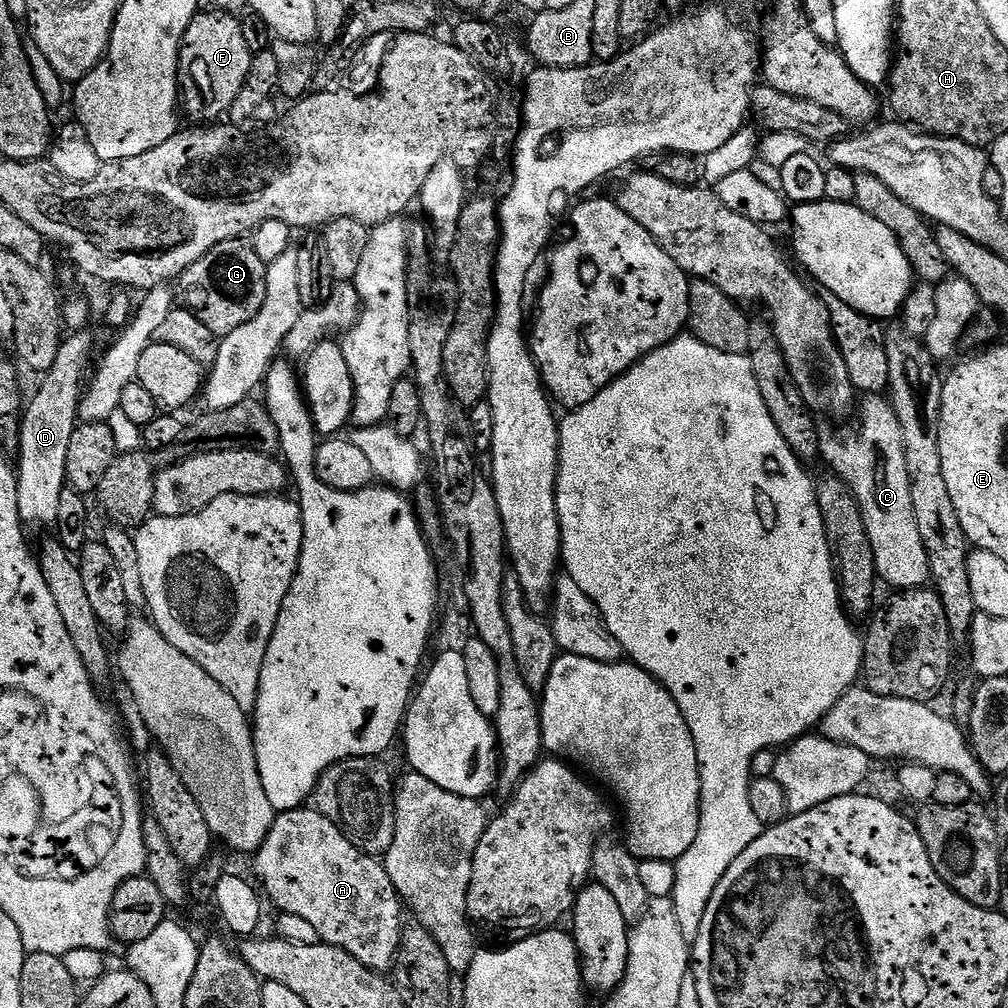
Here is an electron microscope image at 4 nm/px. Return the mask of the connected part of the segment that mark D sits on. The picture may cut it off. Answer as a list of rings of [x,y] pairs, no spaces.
[[[76,330],[69,336],[72,337],[69,340],[67,337],[61,343],[58,358],[54,358],[54,366],[43,373],[41,380],[44,381],[41,382],[40,389],[33,394],[29,404],[27,401],[20,418],[20,447],[14,467],[20,519],[28,526],[55,525],[58,518],[58,494],[62,494],[68,479],[66,454],[70,451],[70,434],[74,434],[78,427],[82,387],[86,382],[86,373],[93,363],[92,336],[88,330]]]

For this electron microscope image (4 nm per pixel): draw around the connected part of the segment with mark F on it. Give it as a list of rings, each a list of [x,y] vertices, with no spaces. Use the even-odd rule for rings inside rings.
[[[211,10],[197,12],[180,47],[182,108],[188,111],[192,122],[216,122],[231,113],[234,98],[248,87],[253,55],[250,46],[246,46],[239,15]]]

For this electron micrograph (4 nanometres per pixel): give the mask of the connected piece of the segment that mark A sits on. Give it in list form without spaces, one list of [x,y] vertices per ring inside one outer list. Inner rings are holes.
[[[301,806],[293,812],[279,813],[270,826],[270,834],[266,834],[266,842],[262,842],[262,846],[255,852],[254,860],[263,895],[267,899],[269,896],[281,908],[283,915],[310,922],[323,943],[346,950],[346,954],[358,958],[358,962],[370,970],[384,974],[395,965],[402,931],[400,895],[390,882],[383,863],[359,852],[344,837],[340,827],[327,820],[322,813],[308,806]]]

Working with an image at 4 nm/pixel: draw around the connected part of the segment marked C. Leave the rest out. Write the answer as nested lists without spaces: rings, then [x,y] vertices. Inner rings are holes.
[[[872,394],[867,397],[868,400],[859,405],[860,429],[853,436],[831,436],[826,430],[820,432],[820,456],[829,464],[831,471],[850,486],[858,506],[862,510],[862,518],[866,522],[866,534],[870,534],[870,546],[874,550],[874,562],[876,563],[876,574],[881,581],[884,580],[892,587],[892,590],[907,590],[909,588],[922,588],[930,580],[930,562],[926,558],[926,546],[922,546],[922,534],[918,534],[918,522],[914,522],[914,502],[910,498],[910,474],[906,470],[906,442],[902,442],[902,426],[898,423],[898,414],[894,414],[891,400],[880,394]]]

